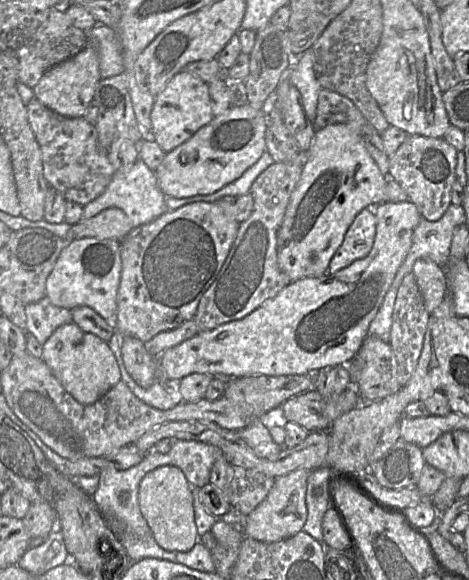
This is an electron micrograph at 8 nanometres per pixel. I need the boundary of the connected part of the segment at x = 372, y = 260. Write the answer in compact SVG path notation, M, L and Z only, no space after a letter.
M411 201L383 202L373 209L376 233L372 249L366 257L355 260L332 275L290 282L245 317L211 330L199 331L194 337L166 349L157 359L166 380L182 379L192 373L210 376L226 374L233 378L251 375L314 374L326 366L347 365L368 335L369 324L377 314L400 265L406 258L412 244L413 231L422 219Z

